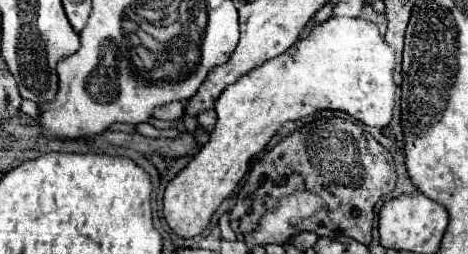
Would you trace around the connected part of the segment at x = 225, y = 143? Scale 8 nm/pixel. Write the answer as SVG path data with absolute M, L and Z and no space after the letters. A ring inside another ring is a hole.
M336 16L328 18L326 22L314 26L314 30L310 30L310 34L308 34L306 38L298 38L292 48L288 48L288 50L282 52L280 56L276 56L276 58L264 62L262 66L254 68L252 72L244 74L236 84L228 86L228 88L224 90L224 94L216 100L218 122L216 122L214 132L210 134L208 144L204 144L204 146L200 148L200 152L190 160L190 164L188 164L180 174L176 174L176 176L168 182L168 186L166 186L166 190L164 190L164 220L166 220L166 224L168 224L168 226L172 228L172 232L178 234L180 238L192 238L192 236L202 234L202 232L206 230L206 226L210 224L212 214L216 212L216 208L222 204L222 200L238 186L238 182L240 182L240 180L244 178L244 174L248 172L248 162L250 162L250 158L264 150L264 146L270 142L270 138L280 130L280 126L282 126L284 122L288 122L288 120L302 120L302 118L312 116L312 114L316 114L316 112L320 112L320 110L340 110L340 112L350 114L350 116L356 118L356 120L362 120L366 126L388 126L390 120L392 120L392 108L394 108L394 50L382 40L382 36L380 36L380 32L378 32L378 26L376 26L374 22L370 22L370 20L364 20L364 18L336 18Z

